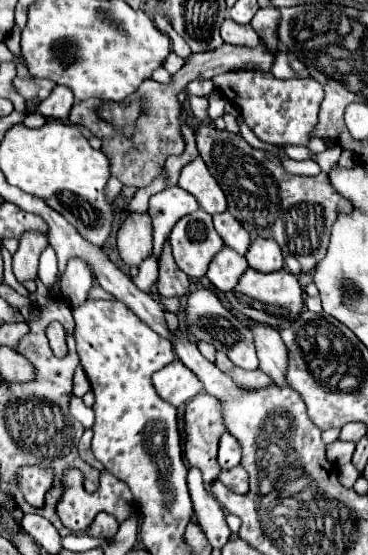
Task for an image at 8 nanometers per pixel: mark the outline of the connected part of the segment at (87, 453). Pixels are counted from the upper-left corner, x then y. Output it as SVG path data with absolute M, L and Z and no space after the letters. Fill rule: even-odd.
M87 429L87 431L83 433L81 441L79 441L79 455L81 455L81 459L83 459L85 463L89 463L91 467L95 467L97 471L103 471L103 465L101 465L101 463L93 457L93 453L91 453L91 437L93 437L93 431Z

